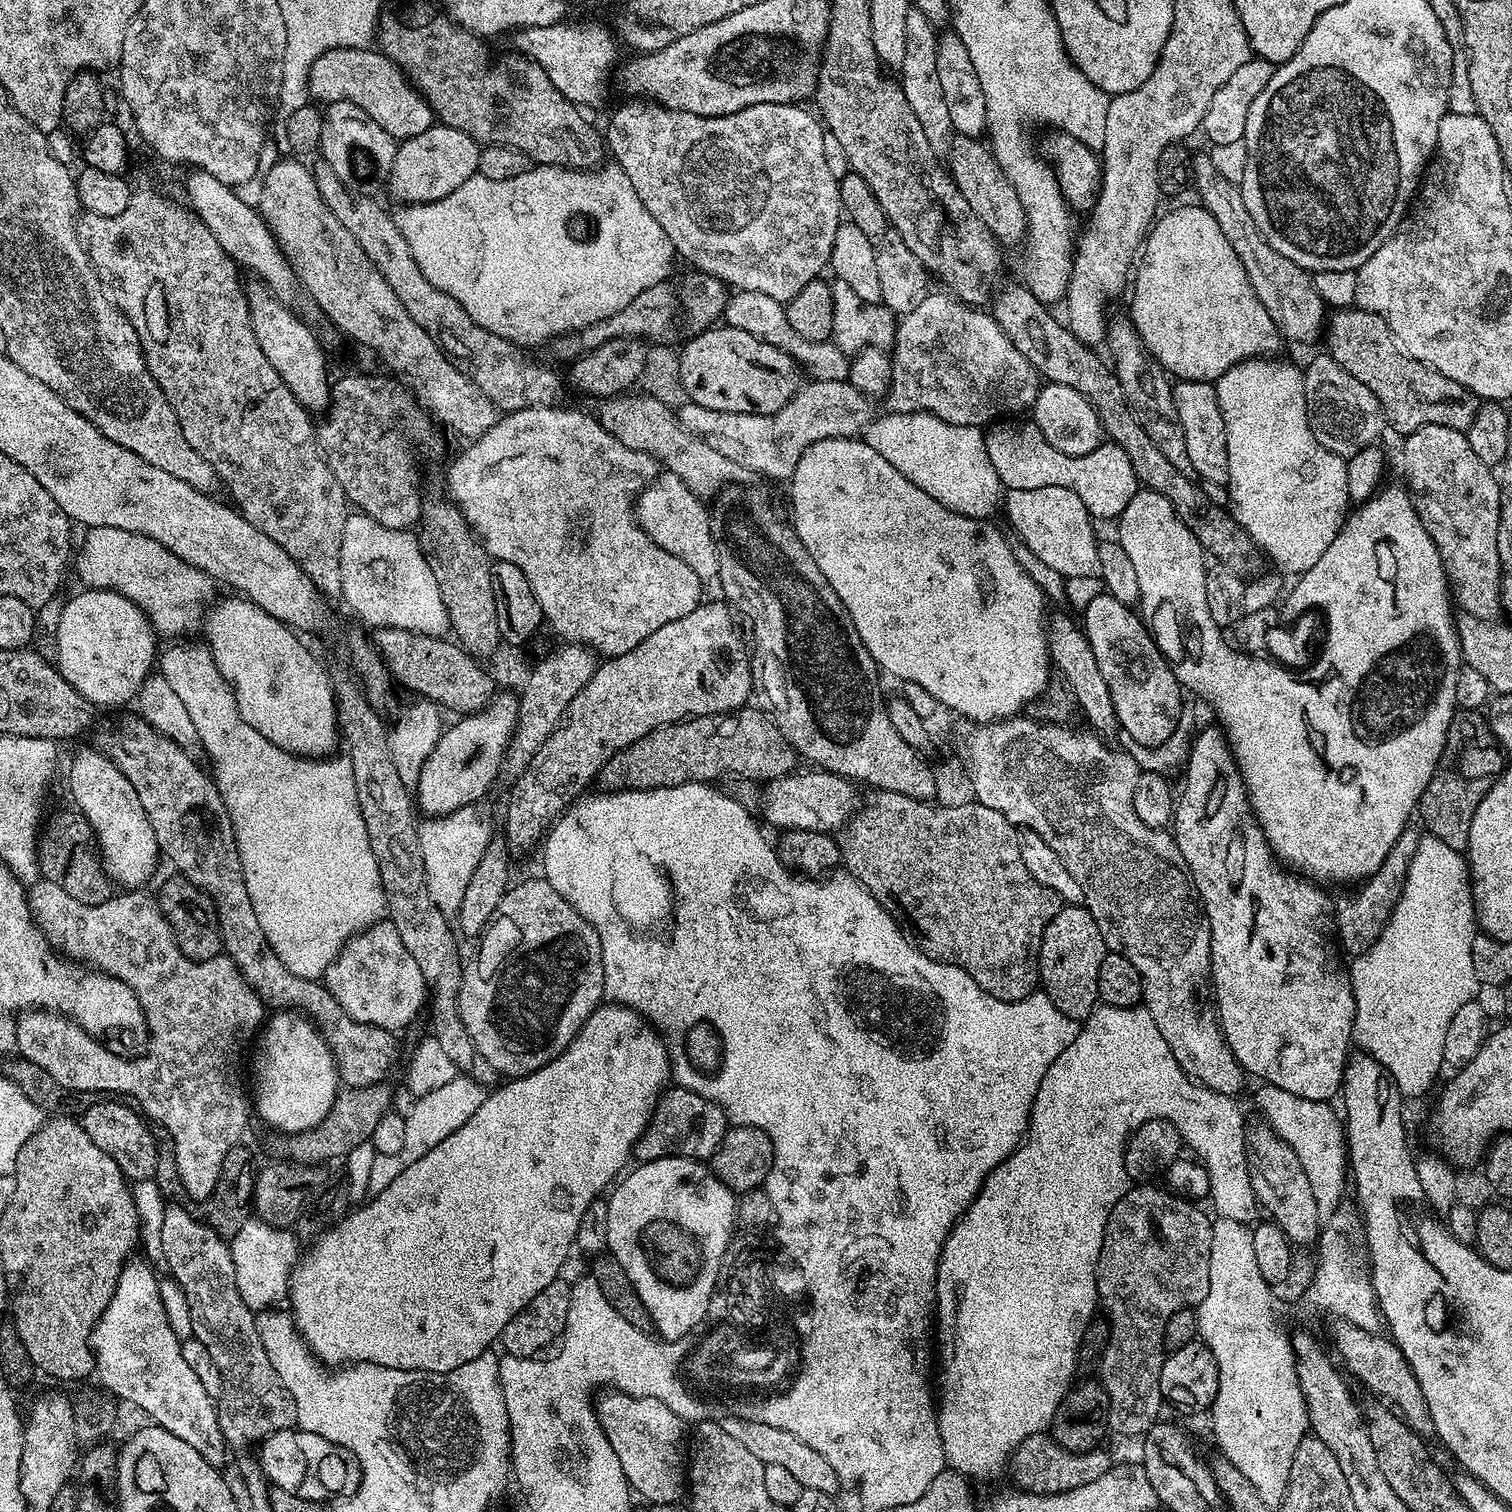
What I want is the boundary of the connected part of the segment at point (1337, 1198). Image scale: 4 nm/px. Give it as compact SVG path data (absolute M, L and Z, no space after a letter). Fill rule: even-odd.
M1269 1087L1268 1091L1268 1105L1265 1106L1264 1112L1268 1117L1266 1117L1267 1123L1270 1127L1276 1131L1276 1135L1280 1139L1286 1141L1289 1146L1294 1150L1294 1154L1298 1154L1298 1162L1302 1162L1302 1170L1308 1168L1306 1178L1312 1176L1312 1182L1310 1183L1310 1190L1314 1190L1314 1196L1320 1196L1320 1206L1318 1208L1332 1208L1332 1204L1342 1204L1344 1197L1344 1176L1346 1180L1346 1173L1349 1171L1350 1165L1348 1163L1348 1154L1346 1151L1346 1128L1342 1123L1341 1117L1331 1107L1331 1103L1325 1102L1323 1100L1311 1100L1310 1098L1298 1098L1298 1094L1290 1094L1290 1090L1282 1090L1281 1088Z

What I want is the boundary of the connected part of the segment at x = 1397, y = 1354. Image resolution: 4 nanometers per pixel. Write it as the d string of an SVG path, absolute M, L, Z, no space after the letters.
M1339 1318L1333 1319L1331 1323L1333 1323L1332 1344L1344 1359L1345 1366L1374 1395L1384 1399L1381 1401L1395 1406L1404 1423L1409 1424L1419 1436L1431 1437L1432 1419L1428 1413L1428 1403L1422 1398L1422 1386L1418 1386L1418 1378L1414 1378L1402 1350L1398 1350L1398 1346L1387 1335L1367 1332Z

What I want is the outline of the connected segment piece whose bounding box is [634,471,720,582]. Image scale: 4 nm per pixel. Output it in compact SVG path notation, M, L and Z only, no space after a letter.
M665 471L643 488L636 498L634 511L636 523L654 543L674 554L674 558L682 558L682 562L686 562L686 566L690 566L690 570L694 570L702 582L708 582L711 576L713 579L719 573L720 567L708 521L710 512L706 504L704 508L704 504L705 501L694 495L682 478Z

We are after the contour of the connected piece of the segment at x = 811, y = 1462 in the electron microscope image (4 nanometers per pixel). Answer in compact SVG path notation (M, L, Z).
M725 1416L719 1423L722 1430L726 1430L726 1434L731 1434L739 1444L746 1446L746 1450L750 1450L750 1454L754 1454L754 1458L758 1458L764 1465L773 1464L784 1467L797 1482L802 1482L804 1488L822 1490L822 1494L831 1496L836 1496L841 1491L838 1474L834 1474L830 1462L826 1462L826 1458L822 1458L822 1454L818 1454L818 1450L806 1446L806 1442L802 1442L802 1438L794 1438L794 1434L790 1434L788 1428L770 1426L767 1419L764 1418L758 1422L750 1422L747 1418Z

